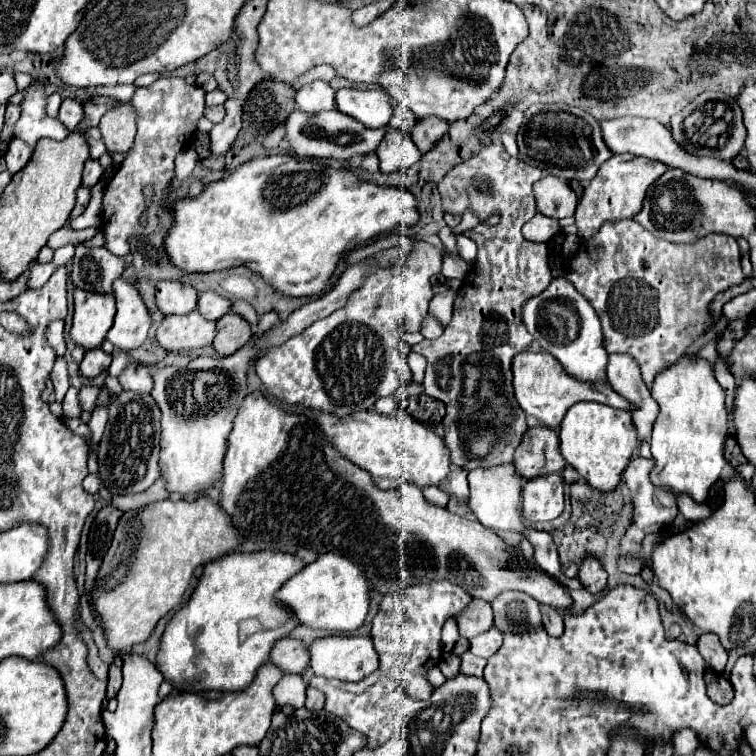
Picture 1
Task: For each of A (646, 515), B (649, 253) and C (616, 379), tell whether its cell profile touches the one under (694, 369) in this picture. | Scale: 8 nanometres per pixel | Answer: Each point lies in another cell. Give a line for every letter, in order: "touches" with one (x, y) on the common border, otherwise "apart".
A: touches (659, 485)
B: touches (663, 367)
C: touches (658, 411)

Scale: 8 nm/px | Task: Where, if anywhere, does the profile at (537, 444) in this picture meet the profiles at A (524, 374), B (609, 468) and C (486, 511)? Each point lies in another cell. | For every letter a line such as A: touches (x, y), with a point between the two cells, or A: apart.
A: touches (547, 427)
B: touches (558, 438)
C: touches (516, 471)

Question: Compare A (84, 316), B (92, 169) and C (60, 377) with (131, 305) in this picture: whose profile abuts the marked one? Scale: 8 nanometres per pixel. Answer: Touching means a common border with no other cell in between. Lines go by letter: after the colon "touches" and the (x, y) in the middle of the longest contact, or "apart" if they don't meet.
A: touches (114, 314)
B: apart
C: apart

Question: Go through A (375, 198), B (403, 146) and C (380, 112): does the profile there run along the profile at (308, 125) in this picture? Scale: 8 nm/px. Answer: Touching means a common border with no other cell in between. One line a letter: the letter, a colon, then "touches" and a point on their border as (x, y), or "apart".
A: touches (299, 157)
B: touches (380, 140)
C: touches (357, 121)

